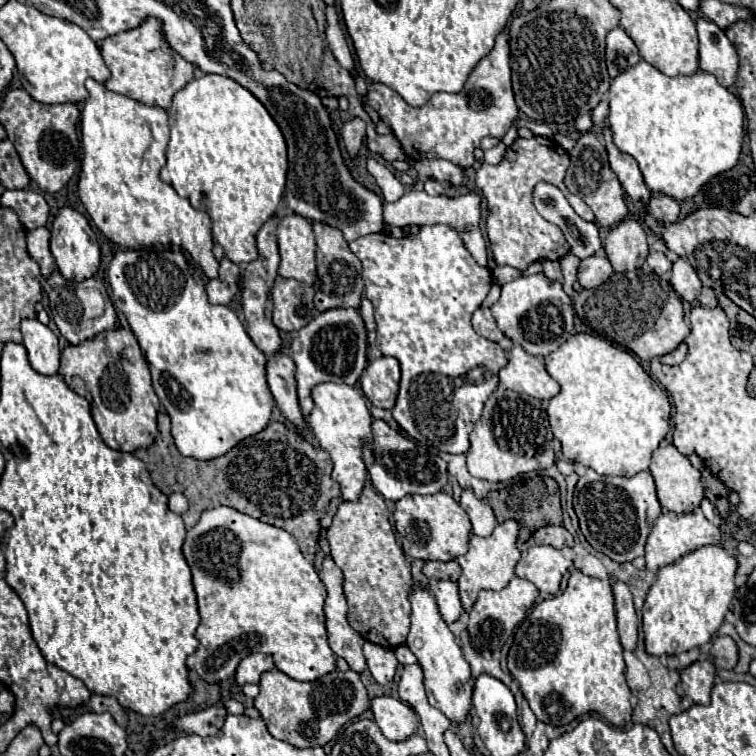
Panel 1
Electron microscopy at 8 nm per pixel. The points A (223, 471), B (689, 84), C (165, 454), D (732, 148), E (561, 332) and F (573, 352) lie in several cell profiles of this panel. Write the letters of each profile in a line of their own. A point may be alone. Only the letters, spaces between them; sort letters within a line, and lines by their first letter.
A C
B D
E
F

